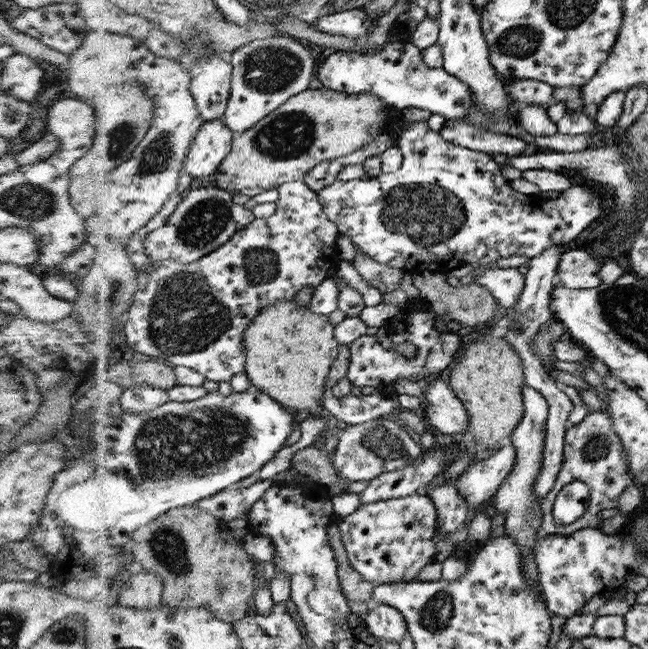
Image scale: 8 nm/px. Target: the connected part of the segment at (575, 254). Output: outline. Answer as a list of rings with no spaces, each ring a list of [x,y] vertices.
[[[570,249],[560,258],[556,276],[569,289],[597,287],[601,282],[602,260],[594,259],[584,249]]]

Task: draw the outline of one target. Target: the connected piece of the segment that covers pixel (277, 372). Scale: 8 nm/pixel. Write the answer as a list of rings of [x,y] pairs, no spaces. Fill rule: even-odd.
[[[282,299],[262,309],[245,334],[245,347],[246,372],[254,385],[294,412],[332,418],[324,404],[325,388],[342,344],[329,315],[317,313],[311,306],[300,306],[293,299]]]

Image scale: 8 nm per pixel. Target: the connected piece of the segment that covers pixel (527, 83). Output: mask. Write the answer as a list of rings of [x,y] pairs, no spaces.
[[[514,79],[508,86],[508,93],[513,104],[529,102],[548,107],[554,103],[553,86],[531,79]]]

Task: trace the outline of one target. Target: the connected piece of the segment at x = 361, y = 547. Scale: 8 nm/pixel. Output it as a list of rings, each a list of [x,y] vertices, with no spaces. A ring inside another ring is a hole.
[[[421,491],[400,499],[361,504],[341,521],[343,541],[352,568],[374,585],[418,580],[419,572],[435,561],[437,510]]]

